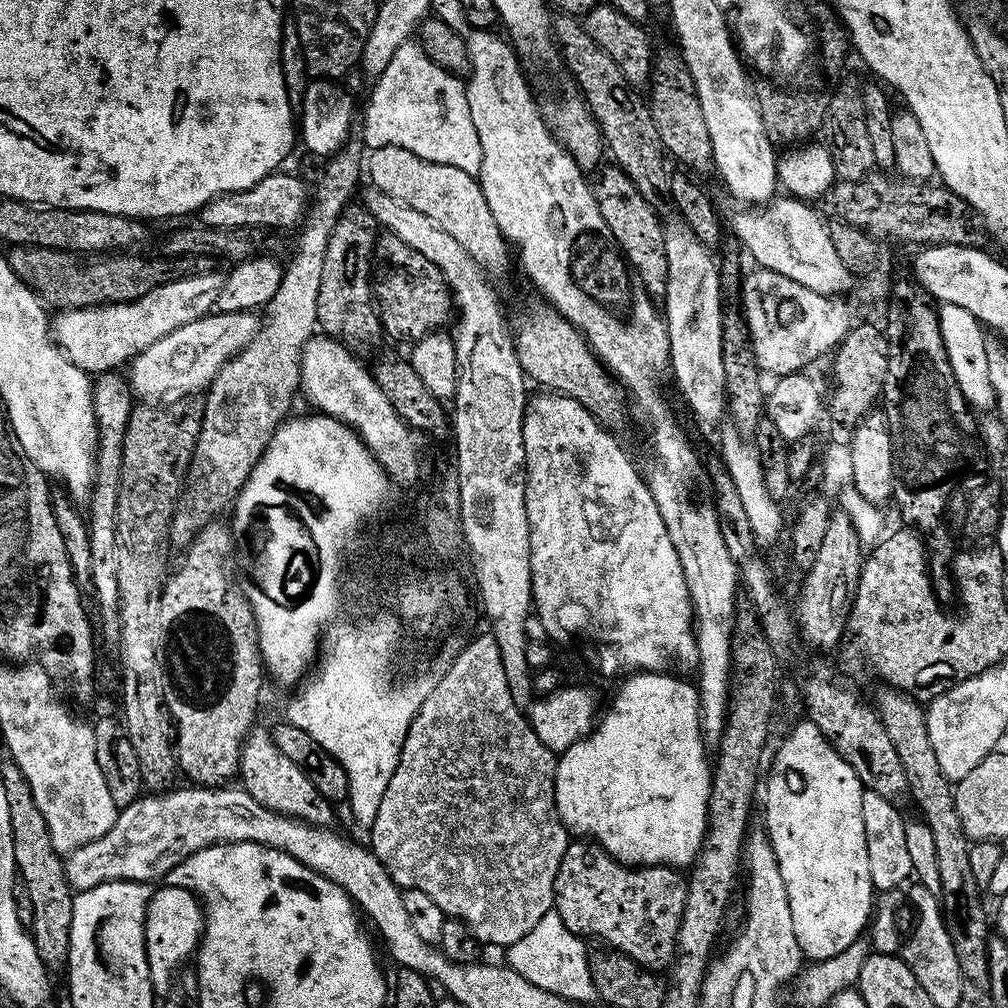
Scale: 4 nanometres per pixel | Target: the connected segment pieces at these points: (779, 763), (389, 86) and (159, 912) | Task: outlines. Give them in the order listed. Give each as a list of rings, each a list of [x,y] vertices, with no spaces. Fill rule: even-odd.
[[[801,719],[801,724],[796,724],[792,728],[792,733],[785,738],[780,744],[780,749],[776,752],[776,757],[772,760],[772,769],[768,772],[768,785],[763,785],[762,796],[764,792],[764,824],[763,827],[768,833],[768,841],[772,844],[772,849],[776,855],[778,866],[782,870],[782,882],[786,882],[786,894],[790,898],[790,918],[794,918],[794,934],[798,938],[798,946],[801,954],[809,961],[815,962],[817,960],[829,960],[834,958],[834,954],[842,954],[842,950],[846,950],[846,946],[850,946],[855,940],[861,939],[865,935],[866,929],[869,927],[872,914],[874,911],[874,889],[872,887],[872,879],[870,878],[870,858],[866,858],[866,826],[862,826],[862,794],[866,791],[863,784],[861,784],[858,774],[854,774],[854,770],[847,764],[842,757],[840,757],[834,750],[834,746],[822,734],[822,730],[818,730],[818,726],[814,726],[811,720]]]
[[[409,42],[394,50],[394,58],[380,76],[375,77],[372,97],[368,100],[368,109],[364,112],[364,133],[362,139],[365,149],[382,146],[402,146],[402,150],[410,150],[410,154],[418,154],[418,158],[426,158],[430,162],[458,166],[458,170],[466,170],[466,174],[479,177],[482,166],[482,146],[478,142],[478,130],[474,130],[474,122],[470,119],[470,106],[466,102],[465,81],[442,70],[421,50],[419,43]]]
[[[173,884],[160,886],[148,898],[144,937],[146,938],[146,958],[150,966],[150,982],[157,997],[163,998],[170,990],[176,973],[185,967],[188,959],[193,959],[199,949],[200,938],[204,934],[204,909],[195,892],[179,888]]]

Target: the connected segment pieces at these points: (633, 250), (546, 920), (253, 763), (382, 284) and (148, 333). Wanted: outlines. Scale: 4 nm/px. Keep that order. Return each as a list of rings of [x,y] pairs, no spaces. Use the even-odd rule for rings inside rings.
[[[615,166],[601,167],[595,173],[596,180],[592,184],[592,193],[598,202],[598,210],[602,210],[602,218],[606,218],[606,226],[610,226],[610,234],[614,234],[616,244],[625,260],[652,300],[663,301],[666,294],[667,273],[666,246],[663,238],[664,224],[656,217],[657,209],[642,194],[628,175]]]
[[[553,910],[548,912],[526,934],[526,938],[518,938],[518,942],[507,945],[507,967],[514,969],[526,982],[532,982],[550,994],[558,994],[567,1000],[583,1002],[583,1000],[597,999],[596,987],[590,978],[588,969],[588,952],[584,948],[585,941],[576,933],[571,932],[562,922],[559,914]]]
[[[253,727],[241,746],[238,779],[244,791],[254,798],[254,802],[262,802],[275,812],[281,812],[284,816],[296,816],[305,820],[308,824],[317,824],[319,828],[329,827],[333,822],[333,801],[327,800],[322,793],[310,782],[310,778],[299,764],[294,763],[278,746],[274,746],[272,733],[266,727]]]
[[[392,232],[377,235],[372,245],[372,295],[380,314],[381,329],[396,340],[421,340],[427,332],[443,329],[454,312],[452,293],[438,266],[430,258],[422,258],[418,250],[406,246]]]
[[[212,271],[203,276],[188,276],[150,290],[142,298],[125,304],[96,304],[93,308],[70,308],[51,321],[54,339],[82,371],[99,374],[127,365],[151,343],[186,323],[207,316],[216,308],[224,276]]]

